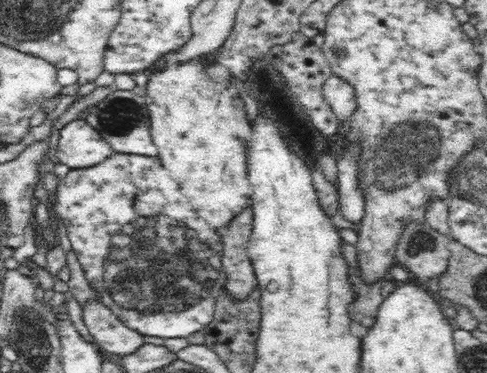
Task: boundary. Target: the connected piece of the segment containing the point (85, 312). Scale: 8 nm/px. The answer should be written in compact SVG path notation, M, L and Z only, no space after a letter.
M99 300L82 307L82 319L101 349L127 356L145 344L143 335L125 326L113 311Z

